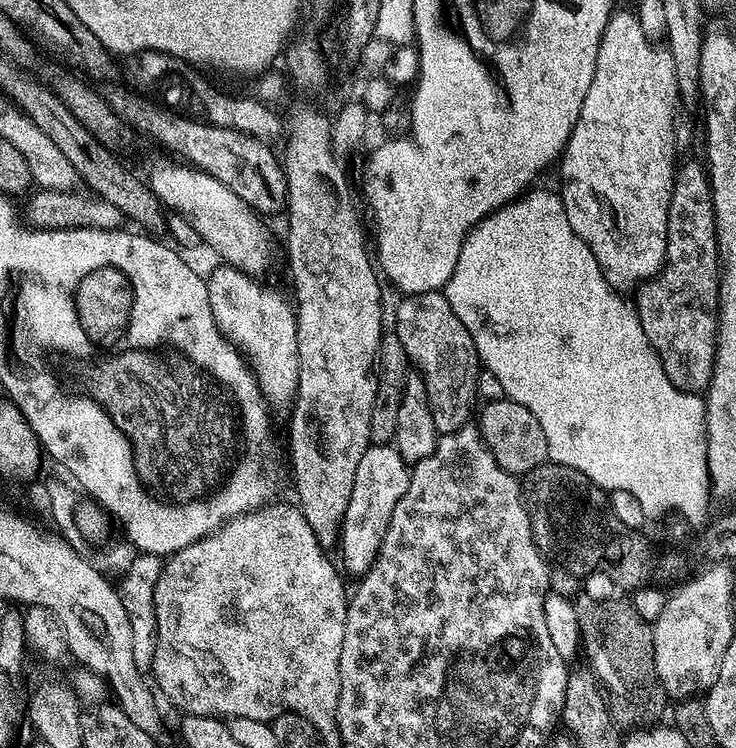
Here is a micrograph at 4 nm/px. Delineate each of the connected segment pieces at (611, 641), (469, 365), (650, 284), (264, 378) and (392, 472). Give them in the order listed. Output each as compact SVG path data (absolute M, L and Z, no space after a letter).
M596 600L579 601L576 613L583 643L596 644L588 652L587 663L596 673L603 691L614 701L612 720L616 727L639 730L655 725L664 708L666 693L656 673L652 624L642 619L630 602L599 604Z
M443 291L427 292L417 296L405 295L401 300L404 301L396 308L394 334L402 342L411 367L424 379L426 398L430 402L430 414L434 418L437 433L443 434L458 430L473 419L474 409L477 407L476 395L480 392L482 365L480 355L476 353L474 338L470 334L470 330L466 330L466 326L462 326L458 314L454 314L454 310Z
M681 163L672 182L664 264L651 280L645 280L635 289L634 307L650 346L662 362L666 378L683 392L703 393L712 377L716 357L714 281L717 276L712 186L703 163Z
M220 267L206 276L210 308L214 310L216 325L250 361L260 382L261 393L272 402L291 401L296 394L300 369L293 301L289 297L287 300L278 289L259 284L255 275L240 268Z
M369 443L366 454L362 454L362 459L358 461L350 502L340 522L338 553L344 559L342 568L349 577L362 578L374 566L382 538L386 538L390 518L394 518L394 506L402 502L402 494L406 494L411 477L410 465L404 461L402 454L398 454L395 446Z

